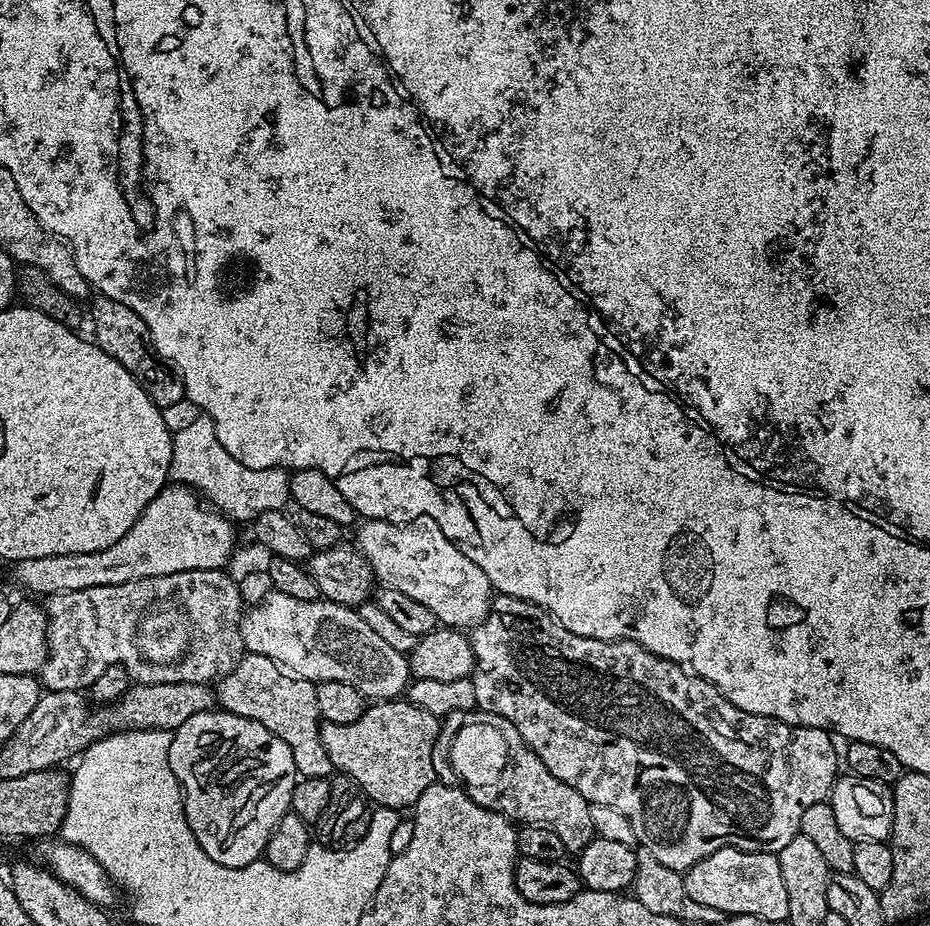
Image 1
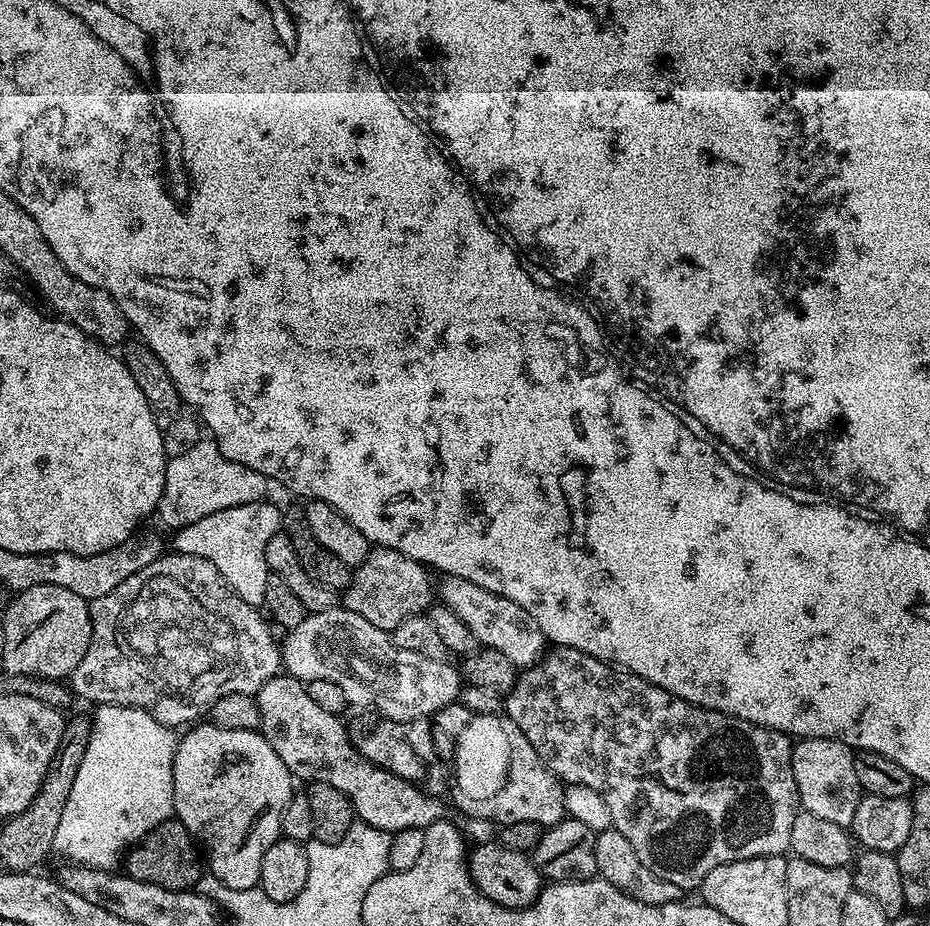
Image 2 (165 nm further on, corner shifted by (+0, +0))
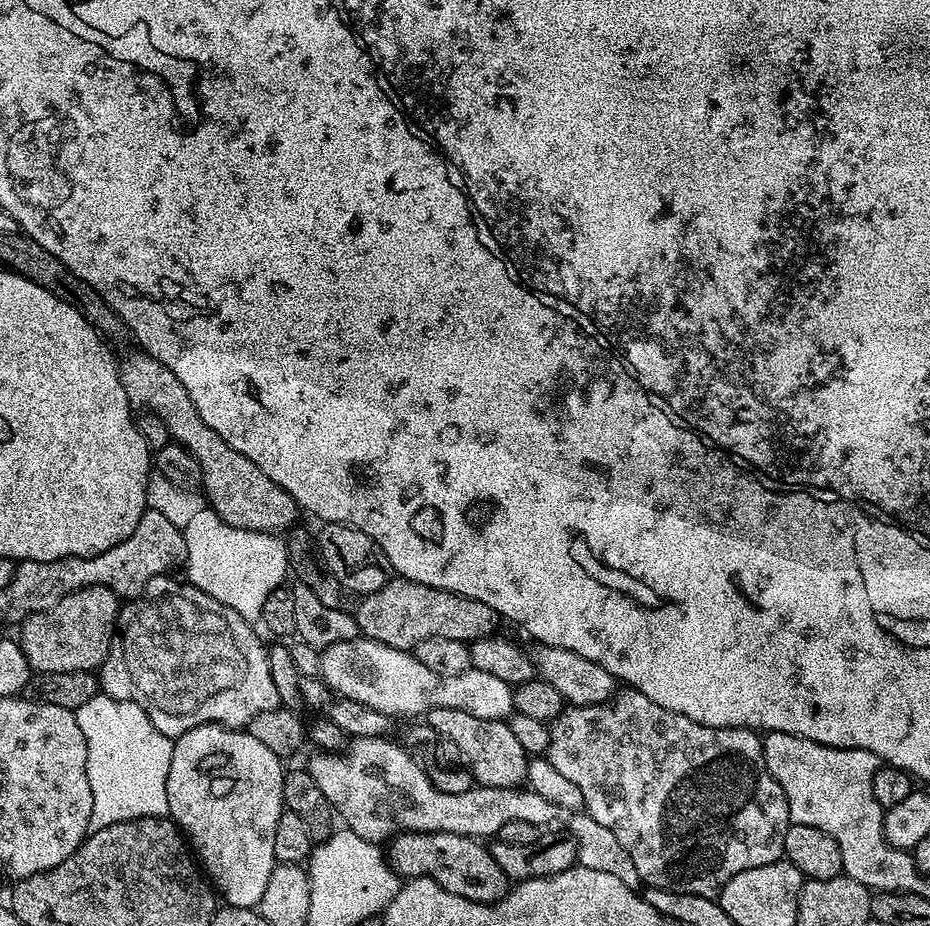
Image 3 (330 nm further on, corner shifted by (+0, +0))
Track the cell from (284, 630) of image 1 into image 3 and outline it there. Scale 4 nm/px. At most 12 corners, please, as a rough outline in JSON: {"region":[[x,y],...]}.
{"region":[[339,640],[320,652],[337,697],[393,718],[458,708],[507,721],[513,685],[439,676],[411,651]]}

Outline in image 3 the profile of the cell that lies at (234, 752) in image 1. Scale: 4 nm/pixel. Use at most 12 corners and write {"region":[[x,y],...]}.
{"region":[[247,730],[175,737],[168,816],[230,908],[278,863],[285,765]]}

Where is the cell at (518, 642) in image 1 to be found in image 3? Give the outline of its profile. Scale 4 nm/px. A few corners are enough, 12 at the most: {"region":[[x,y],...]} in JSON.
{"region":[[620,690],[546,759],[647,887],[715,897],[789,823],[751,728]]}

